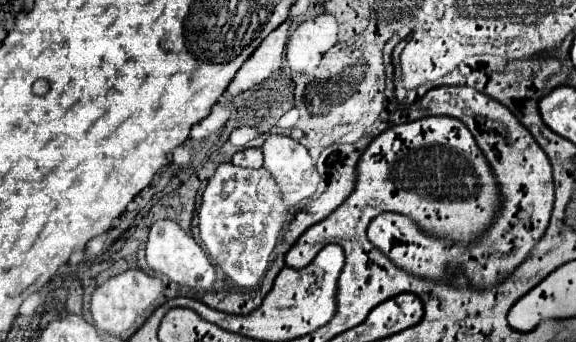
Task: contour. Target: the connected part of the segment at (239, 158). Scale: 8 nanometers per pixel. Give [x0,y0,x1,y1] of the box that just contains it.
[233,148,263,168]

